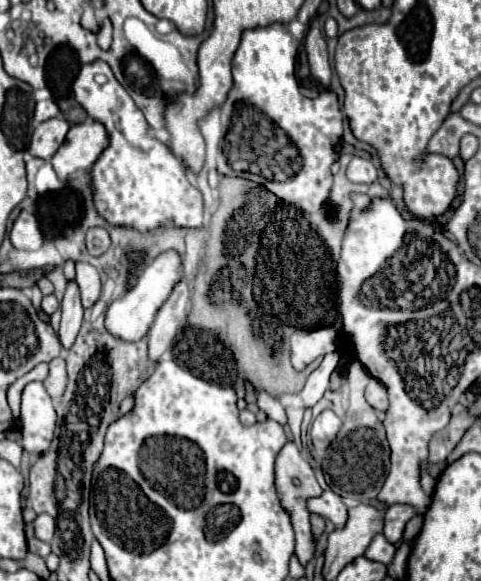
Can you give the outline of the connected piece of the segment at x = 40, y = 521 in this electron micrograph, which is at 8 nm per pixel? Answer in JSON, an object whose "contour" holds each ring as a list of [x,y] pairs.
{"contour":[[[39,514],[33,522],[35,526],[35,536],[43,542],[51,542],[55,536],[55,518],[51,518],[49,514]]]}

